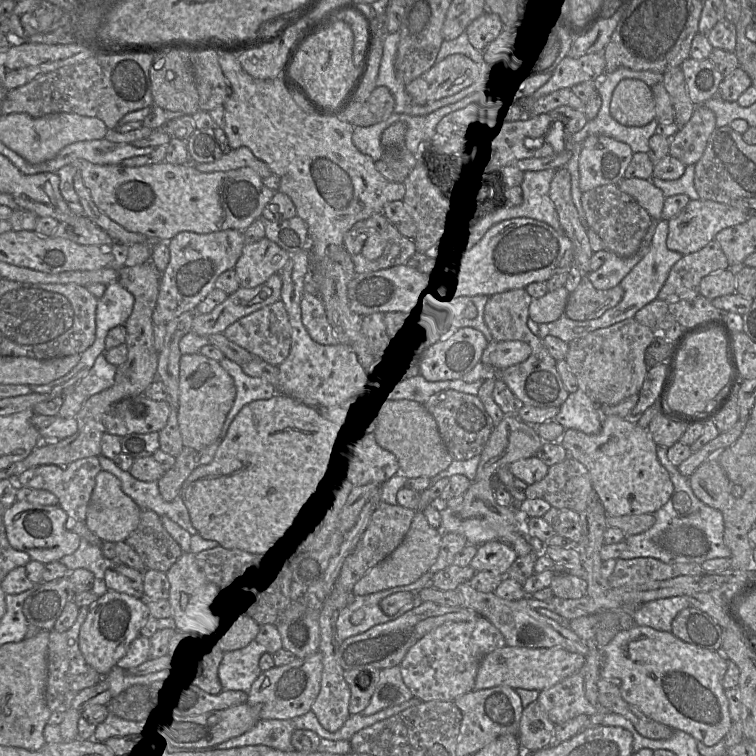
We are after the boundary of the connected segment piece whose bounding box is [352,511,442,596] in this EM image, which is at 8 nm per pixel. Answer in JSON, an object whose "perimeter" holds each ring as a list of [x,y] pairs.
{"perimeter":[[[416,511],[409,531],[399,547],[372,568],[353,588],[354,596],[367,596],[414,583],[427,573],[436,561],[442,540],[441,530],[432,528],[422,511]]]}

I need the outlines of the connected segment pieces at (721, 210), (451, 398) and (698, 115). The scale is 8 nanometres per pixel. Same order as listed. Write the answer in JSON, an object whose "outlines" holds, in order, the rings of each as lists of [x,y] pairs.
{"outlines":[[[[690,200],[680,213],[668,220],[669,232],[666,245],[668,249],[682,255],[691,254],[704,248],[723,229],[742,224],[747,220],[748,212],[728,204],[711,200]]],[[[442,390],[432,395],[424,406],[435,419],[443,443],[454,460],[465,461],[480,456],[494,426],[478,396]]],[[[704,104],[697,105],[690,120],[670,139],[669,154],[686,166],[695,165],[716,129],[713,111]]]]}

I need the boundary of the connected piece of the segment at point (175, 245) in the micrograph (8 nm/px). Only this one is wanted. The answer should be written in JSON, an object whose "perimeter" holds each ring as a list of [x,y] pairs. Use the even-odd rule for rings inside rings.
{"perimeter":[[[235,229],[208,234],[184,231],[166,243],[170,260],[160,275],[157,303],[152,314],[153,325],[166,325],[184,312],[195,311],[196,306],[215,289],[217,278],[235,267],[245,245],[243,231]]]}

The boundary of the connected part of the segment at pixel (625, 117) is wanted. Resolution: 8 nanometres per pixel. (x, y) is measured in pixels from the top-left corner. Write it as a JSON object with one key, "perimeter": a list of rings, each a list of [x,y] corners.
{"perimeter":[[[639,79],[620,80],[612,94],[610,114],[624,126],[647,125],[656,116],[656,105],[651,87]]]}

